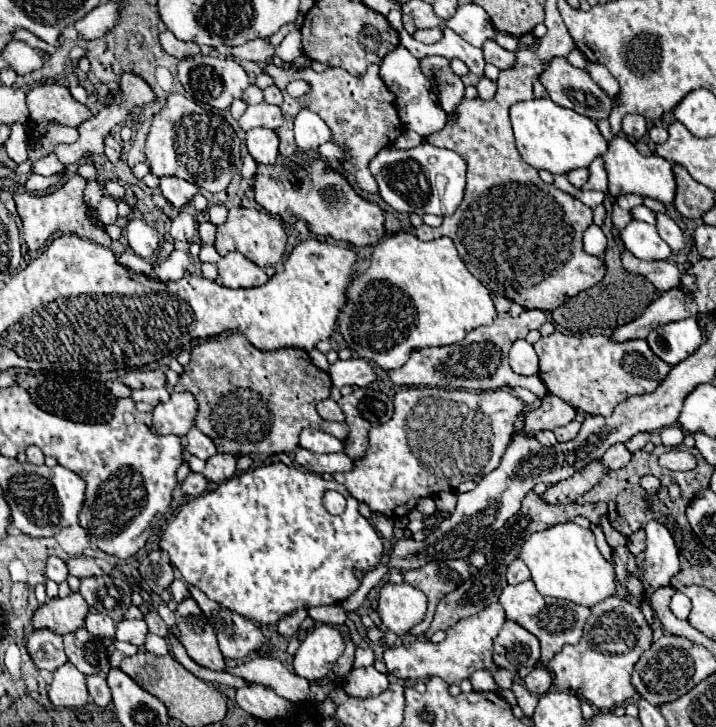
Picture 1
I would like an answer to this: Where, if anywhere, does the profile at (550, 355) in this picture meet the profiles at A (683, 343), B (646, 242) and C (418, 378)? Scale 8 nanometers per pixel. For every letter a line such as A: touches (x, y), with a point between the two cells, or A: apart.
A: touches (656, 354)
B: apart
C: touches (543, 383)

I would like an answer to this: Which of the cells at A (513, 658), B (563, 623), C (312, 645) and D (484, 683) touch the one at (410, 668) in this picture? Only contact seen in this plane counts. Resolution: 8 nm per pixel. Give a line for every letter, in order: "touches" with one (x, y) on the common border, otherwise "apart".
A: touches (493, 643)
B: touches (503, 608)
C: apart
D: touches (480, 669)

